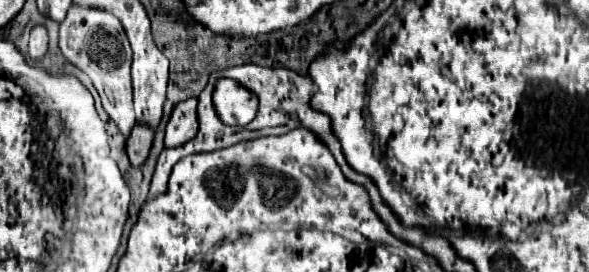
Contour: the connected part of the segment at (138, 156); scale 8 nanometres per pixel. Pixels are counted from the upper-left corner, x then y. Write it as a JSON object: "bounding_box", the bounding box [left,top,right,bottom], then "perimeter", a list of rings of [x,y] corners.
{"bounding_box":[127,125,153,167],"perimeter":[[[137,125],[131,133],[131,139],[127,139],[127,157],[133,167],[141,167],[147,161],[151,143],[153,143],[153,133],[147,133],[143,125]]]}

